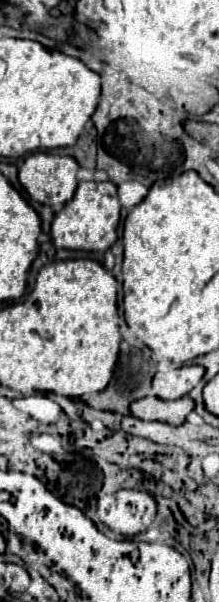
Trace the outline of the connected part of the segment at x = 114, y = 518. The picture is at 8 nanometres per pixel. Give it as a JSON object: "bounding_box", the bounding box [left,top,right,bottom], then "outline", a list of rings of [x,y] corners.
{"bounding_box":[98,490,156,536],"outline":[[[118,490],[98,508],[98,518],[112,530],[124,536],[144,532],[156,516],[156,500],[142,490]]]}

